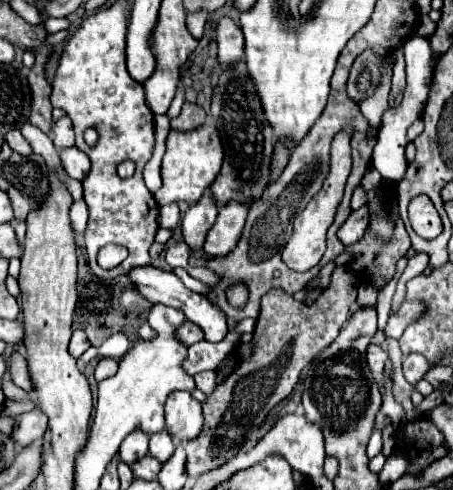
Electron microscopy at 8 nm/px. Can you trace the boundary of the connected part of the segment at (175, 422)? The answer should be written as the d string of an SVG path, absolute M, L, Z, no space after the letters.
M174 392L166 400L166 430L174 442L188 442L204 426L202 404L190 392Z

